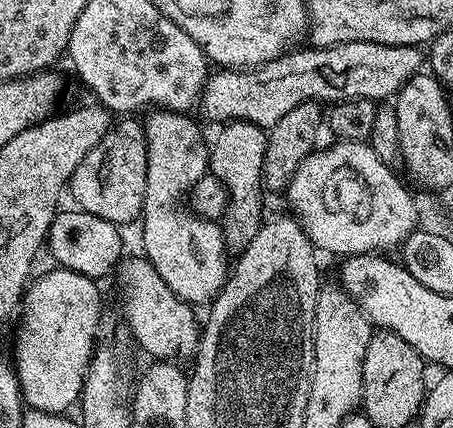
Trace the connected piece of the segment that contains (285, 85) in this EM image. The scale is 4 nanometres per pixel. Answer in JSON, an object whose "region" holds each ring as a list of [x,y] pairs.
{"region":[[[343,43],[332,45],[326,49],[316,47],[294,48],[282,57],[276,57],[260,69],[221,69],[214,72],[205,83],[205,91],[201,95],[200,108],[216,123],[230,121],[250,121],[266,131],[273,128],[287,115],[299,107],[301,103],[316,101],[318,103],[336,103],[339,101],[371,101],[384,102],[396,98],[397,92],[405,86],[412,77],[422,72],[423,53],[416,45],[384,45],[383,43]]]}

